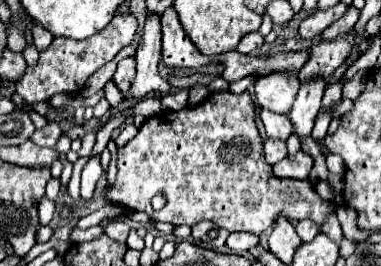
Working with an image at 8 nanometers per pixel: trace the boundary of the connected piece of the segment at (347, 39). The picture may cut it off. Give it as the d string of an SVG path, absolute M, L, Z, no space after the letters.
M353 27L351 31L347 31L345 35L341 35L339 39L333 41L321 41L317 45L311 47L309 51L309 59L307 63L301 67L299 71L299 79L309 79L311 75L315 75L315 71L323 71L325 79L329 79L329 75L347 59L347 55L351 53L355 39L359 37L359 31Z

